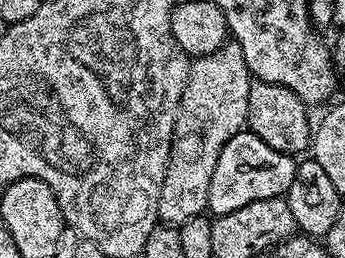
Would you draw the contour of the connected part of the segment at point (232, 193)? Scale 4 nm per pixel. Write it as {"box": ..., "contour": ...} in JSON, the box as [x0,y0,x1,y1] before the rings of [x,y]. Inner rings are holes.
{"box":[207,131,296,215],"contour":[[[244,131],[233,135],[233,139],[229,139],[221,151],[221,159],[217,159],[217,168],[209,183],[207,209],[218,215],[237,211],[237,207],[245,207],[245,203],[253,203],[257,199],[284,196],[293,183],[296,164],[296,158],[292,154],[273,151],[269,143],[262,141],[253,132]]]}

